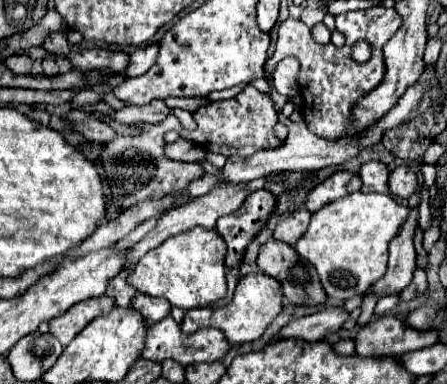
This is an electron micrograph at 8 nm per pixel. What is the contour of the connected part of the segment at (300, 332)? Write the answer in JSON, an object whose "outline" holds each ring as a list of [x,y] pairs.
{"outline":[[[324,308],[316,314],[292,320],[290,324],[282,326],[280,332],[272,340],[286,340],[286,338],[298,338],[304,342],[318,342],[326,334],[340,330],[340,326],[348,320],[348,312],[342,308]]]}

